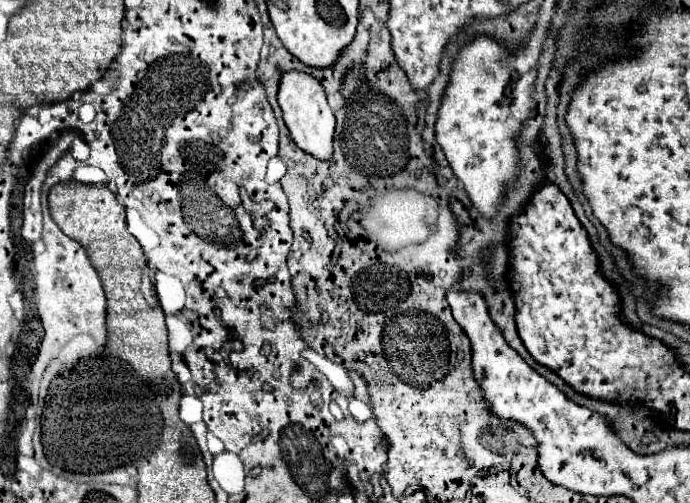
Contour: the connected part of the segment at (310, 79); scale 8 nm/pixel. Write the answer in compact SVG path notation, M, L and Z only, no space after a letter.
M286 72L280 80L280 90L278 90L278 102L280 108L284 112L284 122L290 130L292 140L308 154L312 154L318 160L330 162L334 146L334 126L336 126L336 118L328 106L326 100L326 92L322 88L322 84L318 84L318 80L310 74L304 72Z

